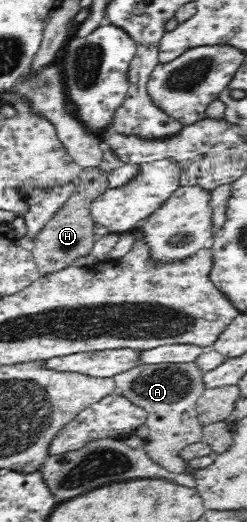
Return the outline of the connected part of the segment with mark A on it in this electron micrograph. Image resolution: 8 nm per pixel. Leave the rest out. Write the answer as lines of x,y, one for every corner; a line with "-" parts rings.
139,364
112,378
119,394
147,412
145,424
149,433
143,444
146,454
168,472
184,472
187,461
179,460
178,452
188,444
200,442
204,436
203,424
198,420
196,412
196,402
205,390
202,370
198,364

